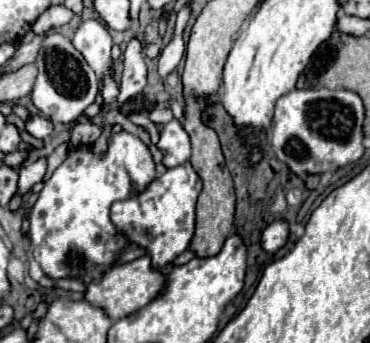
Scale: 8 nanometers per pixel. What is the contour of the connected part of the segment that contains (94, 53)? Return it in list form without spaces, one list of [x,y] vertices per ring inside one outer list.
[[[86,20],[86,22],[82,22],[82,24],[78,26],[78,30],[76,30],[74,38],[72,38],[72,44],[74,44],[80,52],[82,52],[84,60],[90,64],[90,68],[92,68],[92,70],[96,72],[96,76],[98,76],[100,94],[102,94],[104,102],[109,105],[109,111],[104,117],[104,124],[116,124],[123,121],[124,129],[126,129],[127,132],[138,136],[148,147],[150,147],[151,139],[149,134],[142,127],[132,123],[120,112],[121,104],[119,104],[116,100],[116,94],[118,94],[118,84],[116,84],[114,76],[112,76],[112,66],[114,66],[114,60],[112,60],[112,54],[110,54],[110,50],[112,50],[112,36],[108,34],[108,30],[106,30],[100,22],[96,22],[96,20]]]

